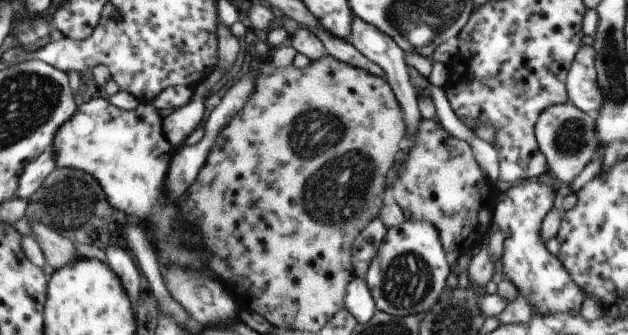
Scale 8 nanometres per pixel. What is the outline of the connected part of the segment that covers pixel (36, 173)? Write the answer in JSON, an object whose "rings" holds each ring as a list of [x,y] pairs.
{"rings":[[[51,145],[45,150],[45,153],[41,153],[35,161],[32,161],[24,169],[24,173],[20,177],[16,198],[29,199],[43,185],[43,181],[49,177],[49,173],[55,168],[55,151],[53,151],[53,146]]]}

